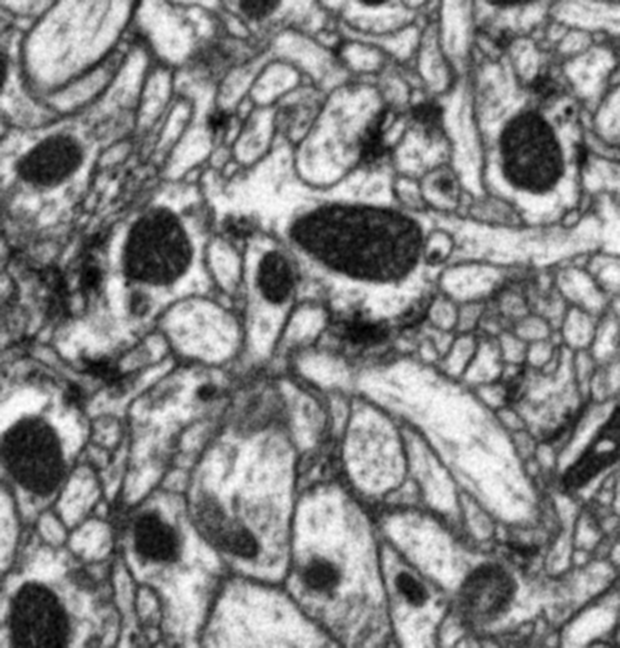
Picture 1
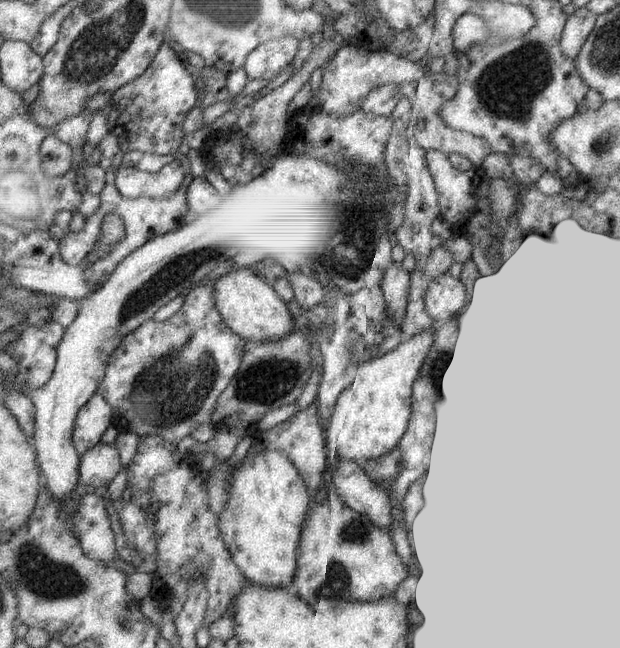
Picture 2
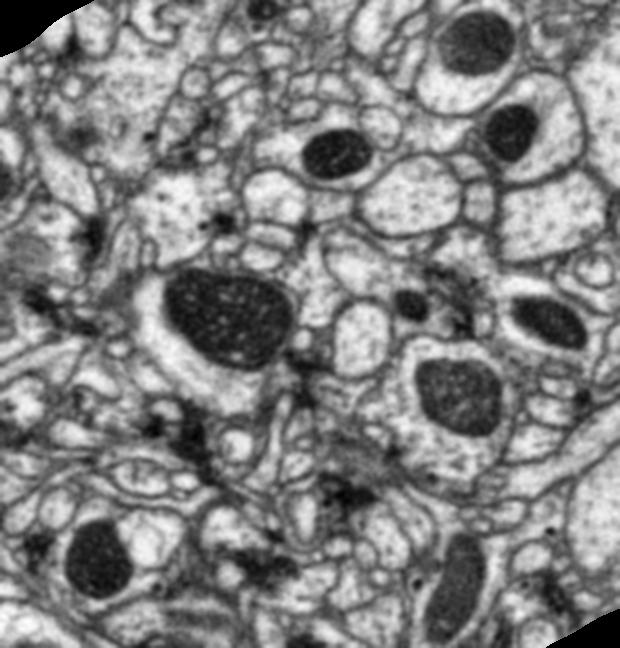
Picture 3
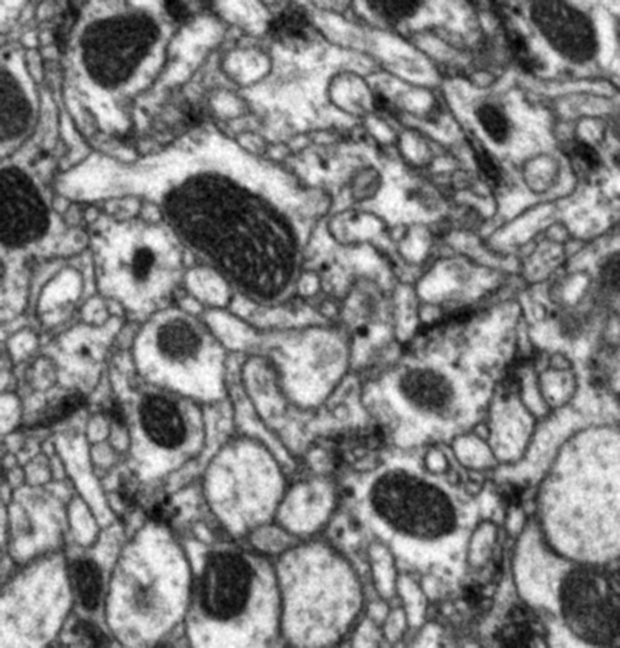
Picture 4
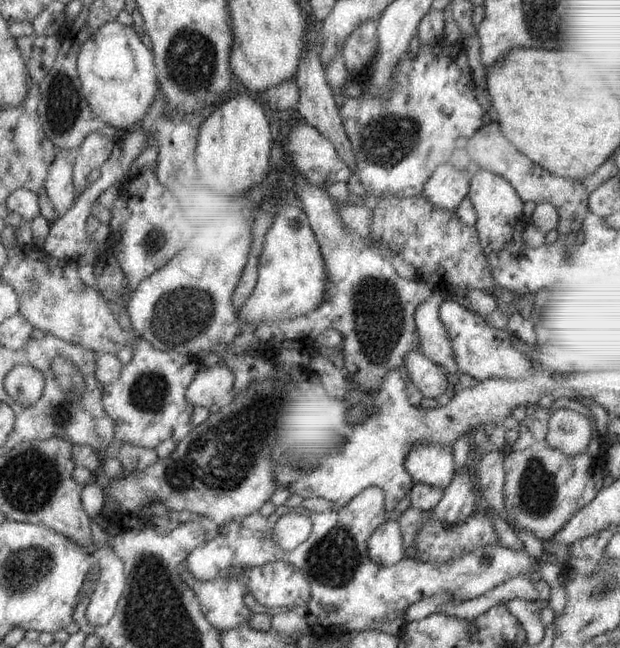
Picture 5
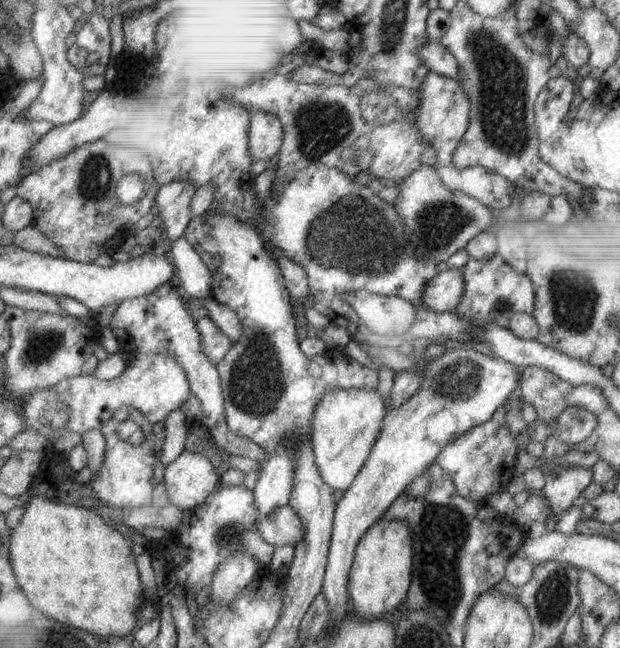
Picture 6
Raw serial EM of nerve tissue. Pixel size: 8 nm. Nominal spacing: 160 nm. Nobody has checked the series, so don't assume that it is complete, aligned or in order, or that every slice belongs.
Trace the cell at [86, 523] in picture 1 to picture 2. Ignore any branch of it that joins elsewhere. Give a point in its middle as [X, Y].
[98, 467]

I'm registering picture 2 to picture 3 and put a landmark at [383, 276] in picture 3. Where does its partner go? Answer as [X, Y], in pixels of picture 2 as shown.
[312, 377]

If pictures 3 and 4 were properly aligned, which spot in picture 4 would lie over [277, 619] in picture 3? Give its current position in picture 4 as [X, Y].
[529, 127]

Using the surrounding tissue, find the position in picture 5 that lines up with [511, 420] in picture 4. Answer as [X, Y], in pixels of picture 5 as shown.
[498, 202]

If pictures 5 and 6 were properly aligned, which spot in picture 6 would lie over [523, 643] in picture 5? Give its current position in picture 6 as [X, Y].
[139, 26]

